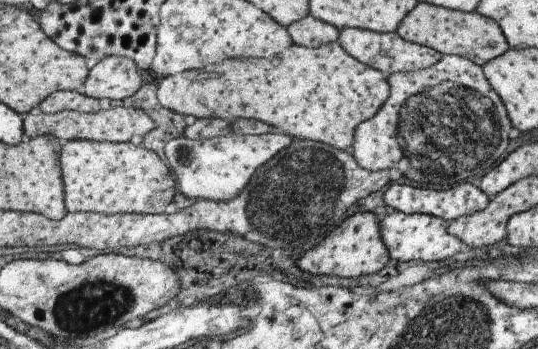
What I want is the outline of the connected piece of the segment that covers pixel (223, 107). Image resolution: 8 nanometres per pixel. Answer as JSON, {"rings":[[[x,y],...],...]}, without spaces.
{"rings":[[[330,42],[326,45],[321,45],[317,48],[309,48],[299,46],[294,43],[286,47],[285,50],[280,51],[276,55],[276,63],[270,61],[270,59],[226,59],[218,65],[208,65],[191,70],[184,70],[182,73],[172,74],[168,77],[162,77],[156,80],[157,88],[155,91],[156,99],[158,103],[169,109],[170,111],[179,113],[180,115],[192,115],[196,118],[220,118],[226,121],[230,119],[238,119],[238,117],[244,117],[244,119],[258,119],[258,121],[264,121],[269,126],[274,127],[277,133],[287,131],[295,135],[295,138],[301,140],[322,142],[326,145],[335,147],[339,150],[350,150],[353,140],[353,131],[355,127],[359,125],[361,121],[370,119],[379,109],[380,106],[386,101],[389,94],[389,87],[387,84],[387,78],[385,78],[380,71],[375,70],[373,67],[363,64],[361,61],[354,59],[351,55],[348,55],[340,44],[336,42]]]}

